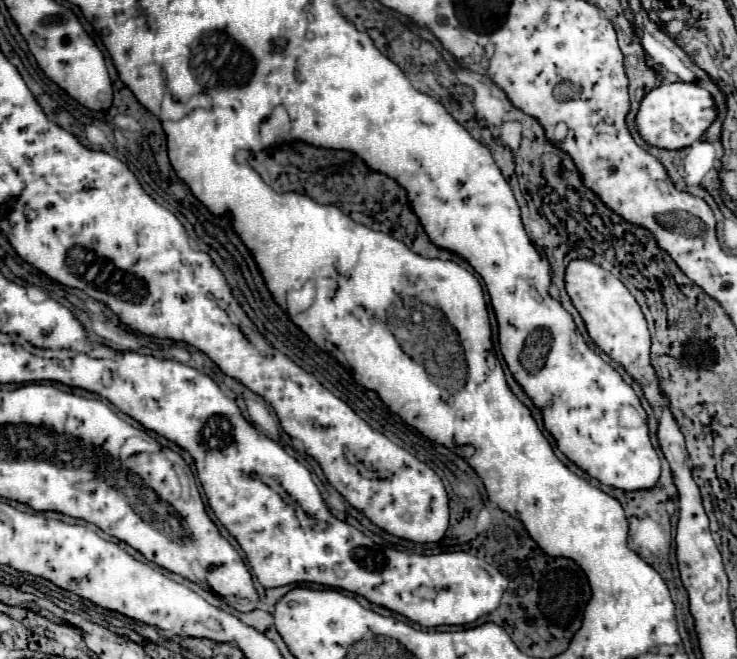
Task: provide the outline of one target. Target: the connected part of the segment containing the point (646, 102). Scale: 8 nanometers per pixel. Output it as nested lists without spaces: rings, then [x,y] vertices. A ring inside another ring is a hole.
[[[662,83],[652,89],[640,105],[636,125],[642,139],[662,149],[684,149],[702,139],[704,131],[716,121],[718,107],[714,97],[696,83]]]

